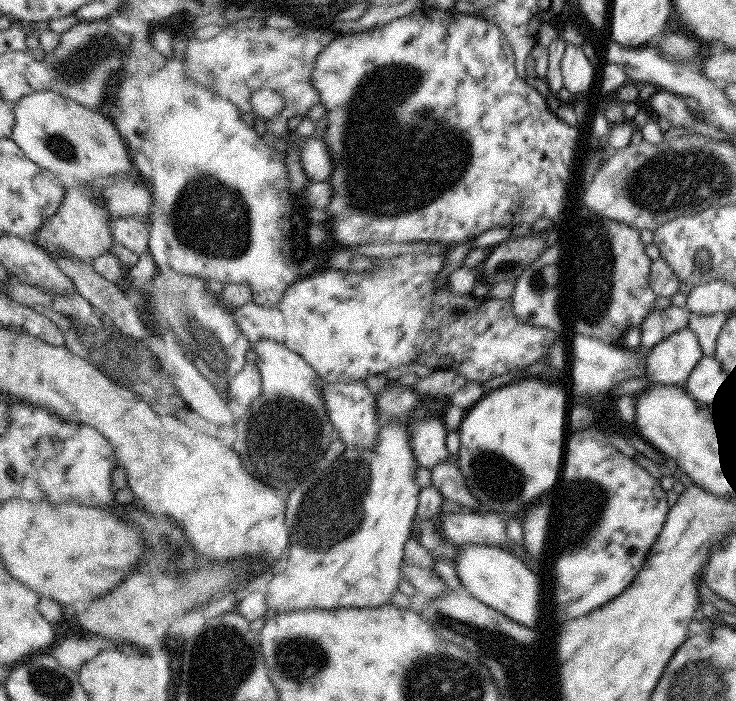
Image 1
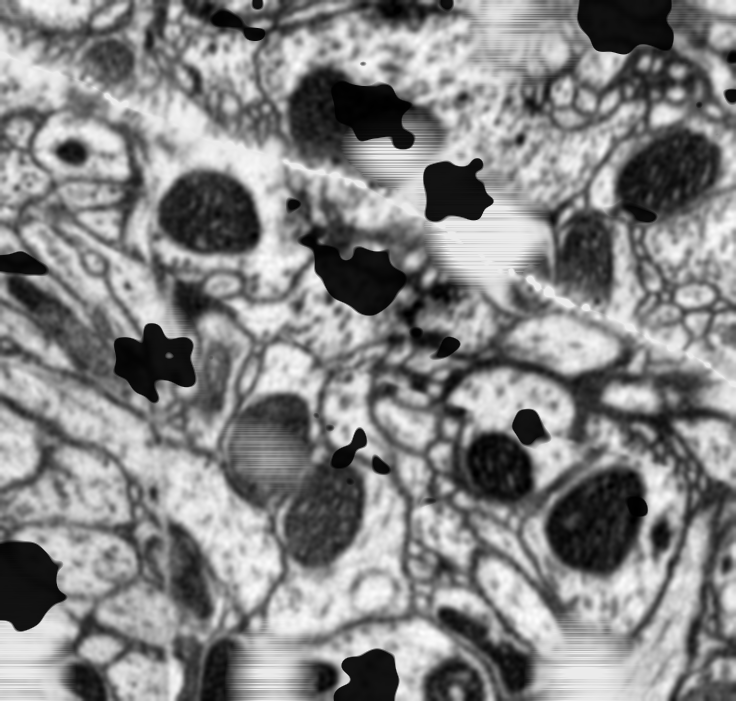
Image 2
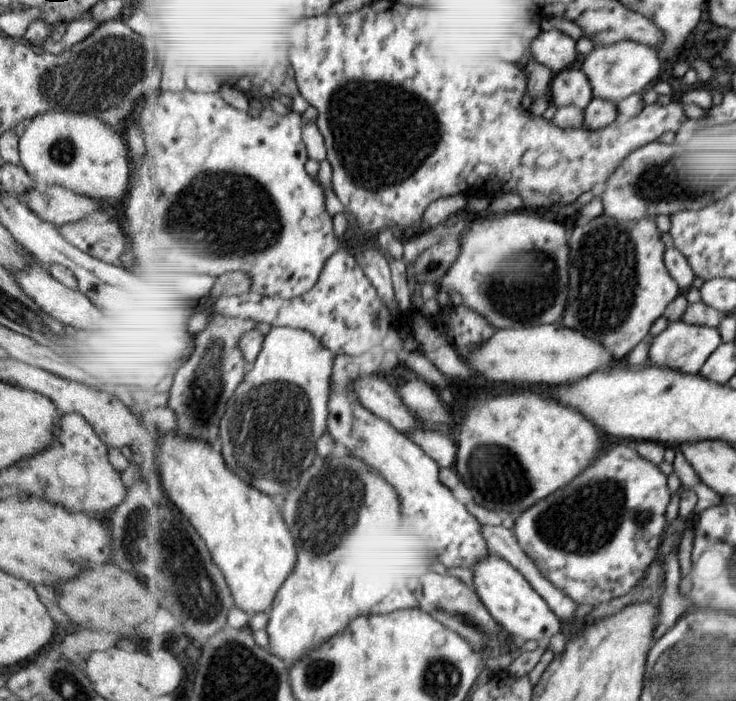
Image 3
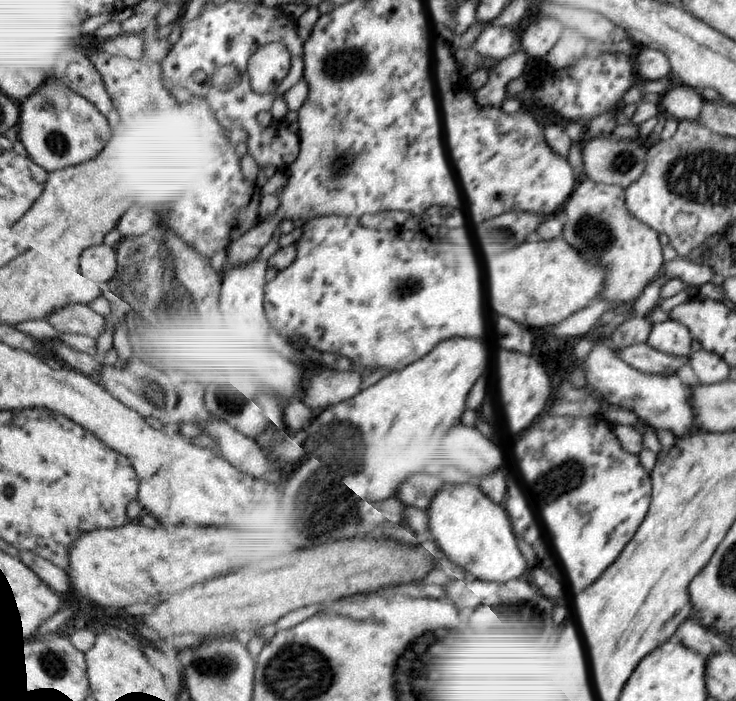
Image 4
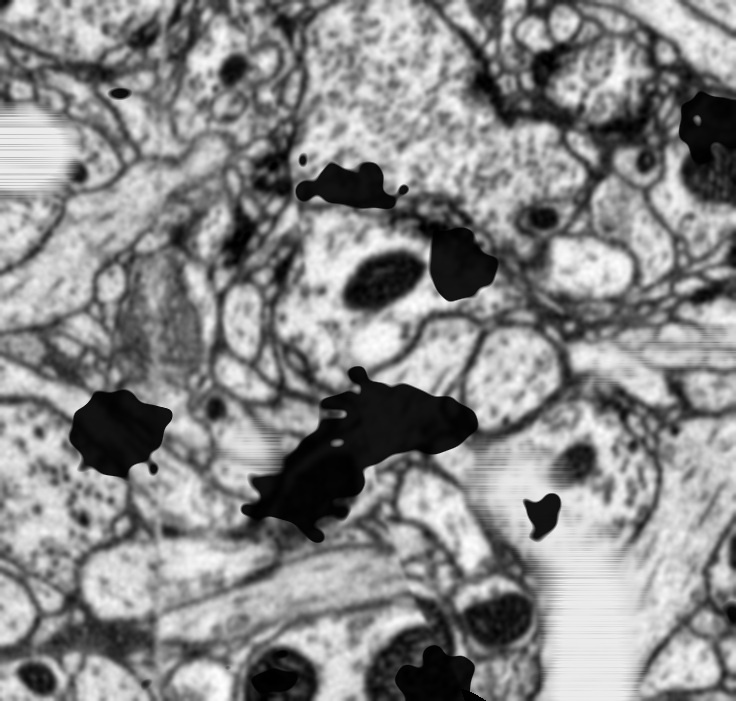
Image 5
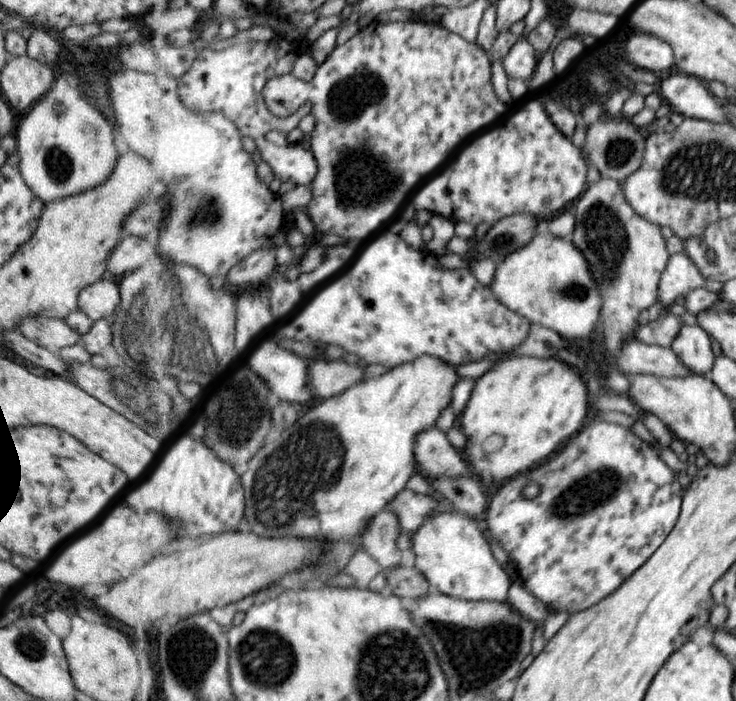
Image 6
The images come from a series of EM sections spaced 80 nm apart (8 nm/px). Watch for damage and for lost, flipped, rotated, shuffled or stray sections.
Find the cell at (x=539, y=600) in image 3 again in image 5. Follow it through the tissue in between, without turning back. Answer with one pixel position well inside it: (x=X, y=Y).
(x=425, y=498)

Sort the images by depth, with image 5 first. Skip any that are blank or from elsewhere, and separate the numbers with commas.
5, 4, 6, 1, 2, 3

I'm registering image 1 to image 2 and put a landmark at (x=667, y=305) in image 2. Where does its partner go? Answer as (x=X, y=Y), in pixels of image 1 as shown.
(x=678, y=310)

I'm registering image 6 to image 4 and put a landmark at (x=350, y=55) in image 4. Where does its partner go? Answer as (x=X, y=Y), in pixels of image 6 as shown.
(x=357, y=87)

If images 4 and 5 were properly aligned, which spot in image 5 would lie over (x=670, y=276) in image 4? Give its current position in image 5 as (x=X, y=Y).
(x=687, y=276)

